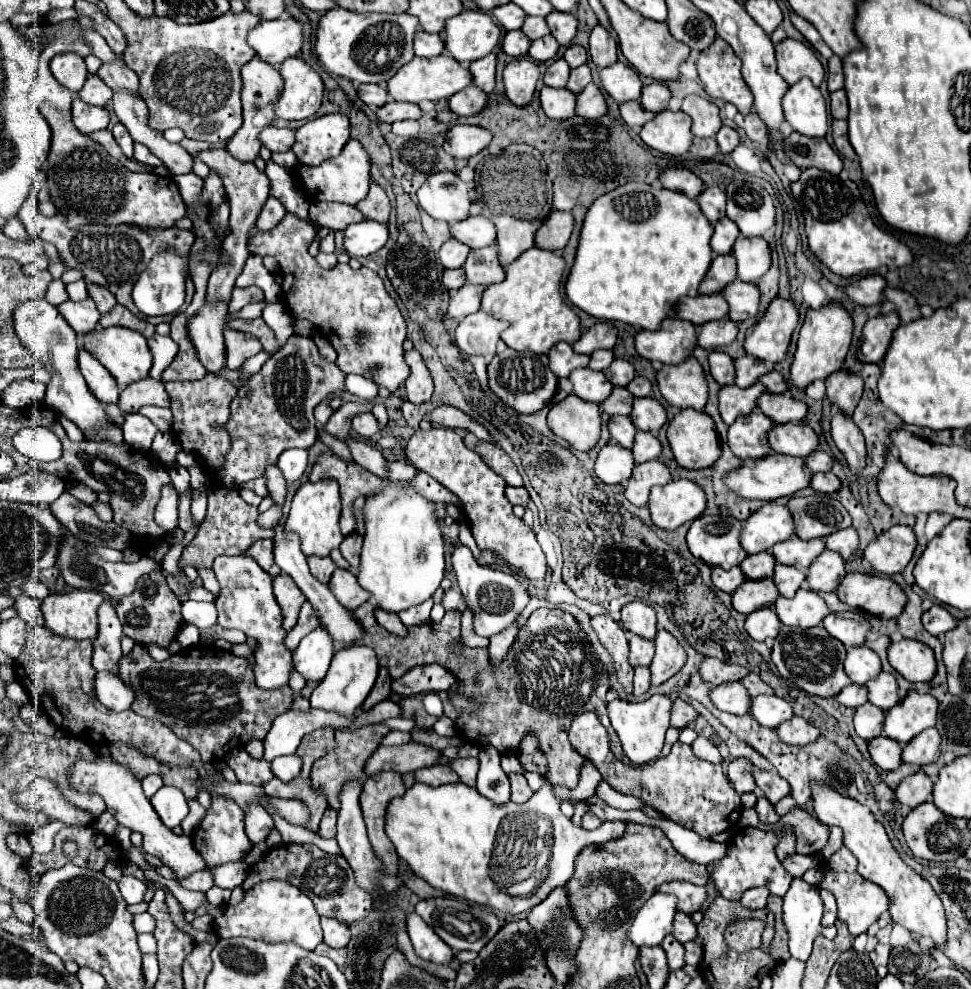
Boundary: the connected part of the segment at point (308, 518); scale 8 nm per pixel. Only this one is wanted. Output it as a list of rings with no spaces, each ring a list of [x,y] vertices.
[[[323,479],[317,483],[307,481],[293,497],[285,531],[299,535],[301,551],[305,557],[311,557],[311,555],[327,557],[343,541],[343,535],[339,529],[339,517],[341,517],[341,497],[339,497],[337,481],[333,479]]]

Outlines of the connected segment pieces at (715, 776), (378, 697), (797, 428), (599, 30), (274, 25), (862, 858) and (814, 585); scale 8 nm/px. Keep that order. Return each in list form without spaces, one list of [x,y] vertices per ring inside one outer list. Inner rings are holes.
[[[583,713],[575,717],[569,729],[569,741],[587,761],[599,769],[603,781],[607,781],[615,791],[639,797],[645,805],[655,807],[667,819],[693,829],[701,837],[709,839],[715,833],[729,829],[739,819],[741,801],[729,779],[723,775],[721,763],[709,763],[695,757],[689,745],[677,741],[667,757],[659,757],[645,765],[627,765],[613,755],[609,747],[609,733],[595,713]]]
[[[379,669],[379,677],[371,689],[371,693],[367,695],[367,699],[363,701],[361,709],[369,711],[371,707],[375,707],[377,703],[381,703],[383,699],[387,699],[391,695],[391,677],[387,673],[387,669]]]
[[[783,423],[769,431],[769,445],[773,451],[793,457],[807,457],[819,445],[815,431],[803,423]]]
[[[595,25],[595,29],[591,31],[591,35],[589,35],[589,53],[591,53],[593,63],[599,69],[617,61],[617,43],[605,27]]]
[[[293,17],[261,21],[247,35],[247,43],[265,63],[279,67],[285,59],[295,57],[303,45],[301,23]]]
[[[811,785],[813,789],[813,801],[815,801],[815,815],[821,823],[825,825],[837,825],[843,829],[843,845],[857,857],[859,867],[857,871],[877,883],[879,887],[883,887],[883,891],[889,897],[889,915],[893,919],[893,923],[905,927],[907,931],[911,931],[913,935],[925,937],[931,941],[931,947],[927,947],[927,953],[931,953],[931,949],[941,949],[947,941],[947,923],[945,923],[945,911],[943,905],[937,897],[937,893],[931,889],[929,881],[923,879],[919,873],[915,873],[893,849],[885,827],[875,821],[875,817],[871,815],[871,811],[857,803],[851,797],[843,797],[841,793],[837,793],[835,789],[827,787],[827,785]]]
[[[825,549],[807,569],[807,585],[811,591],[835,591],[845,577],[845,561],[839,553]]]

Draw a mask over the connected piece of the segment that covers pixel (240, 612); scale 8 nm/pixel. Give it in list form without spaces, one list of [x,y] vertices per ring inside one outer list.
[[[247,555],[237,557],[217,557],[213,563],[213,571],[219,581],[219,597],[215,599],[219,619],[217,623],[225,629],[239,629],[247,637],[253,637],[257,641],[255,649],[255,681],[261,689],[281,689],[289,683],[289,675],[293,671],[291,651],[285,649],[283,639],[287,631],[281,625],[281,609],[273,597],[271,589],[271,575],[265,573],[255,559]]]

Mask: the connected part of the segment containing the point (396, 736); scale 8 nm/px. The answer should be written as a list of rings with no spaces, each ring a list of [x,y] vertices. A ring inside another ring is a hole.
[[[391,731],[391,733],[387,733],[385,737],[383,737],[383,745],[403,745],[403,743],[407,743],[411,739],[411,735],[409,733],[399,733],[399,731]]]

